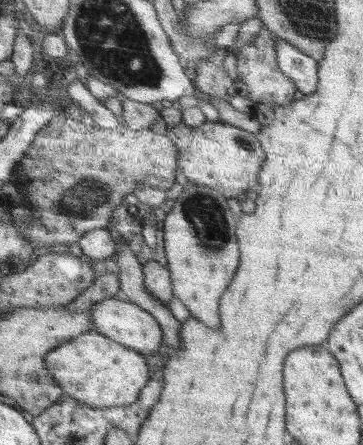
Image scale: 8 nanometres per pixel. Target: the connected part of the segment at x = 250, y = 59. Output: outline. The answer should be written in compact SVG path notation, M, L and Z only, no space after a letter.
M262 29L261 32L256 33L256 37L244 47L243 54L238 57L236 71L238 71L239 81L243 81L248 87L249 99L258 104L281 106L295 100L294 93L297 89L294 82L278 67L276 43L278 43L278 37L272 31Z

